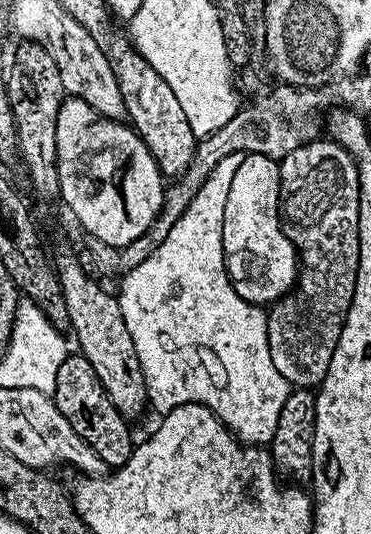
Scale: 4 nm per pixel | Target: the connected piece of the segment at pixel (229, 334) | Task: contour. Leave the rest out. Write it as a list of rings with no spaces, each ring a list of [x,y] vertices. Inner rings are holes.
[[[211,169],[205,173],[204,183],[181,212],[180,219],[125,276],[120,290],[118,286],[118,301],[122,320],[126,320],[130,336],[134,336],[151,409],[167,412],[182,404],[198,402],[210,408],[241,443],[263,447],[271,443],[278,428],[278,416],[282,413],[282,404],[286,404],[290,383],[274,368],[274,360],[270,360],[267,313],[238,296],[228,279],[228,267],[224,265],[222,224],[226,216],[226,196],[233,182],[234,171],[226,172],[221,179]]]

